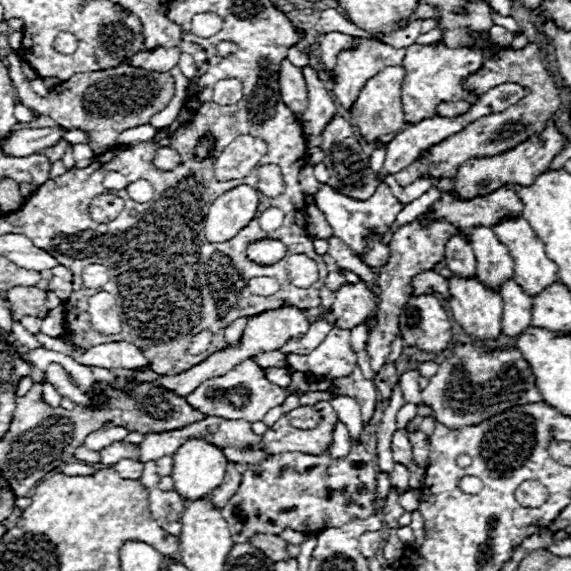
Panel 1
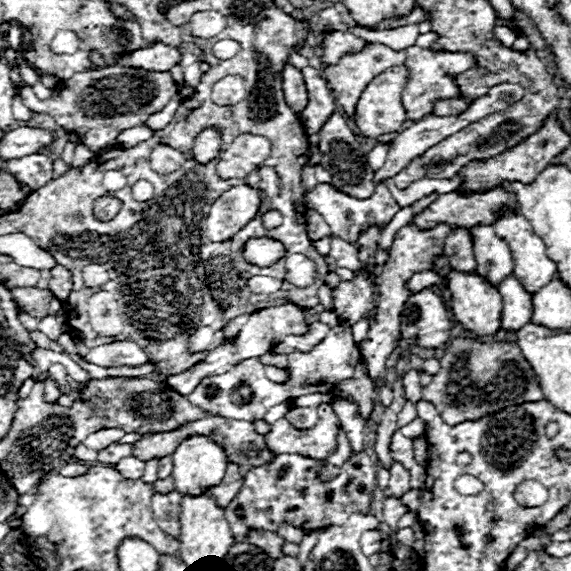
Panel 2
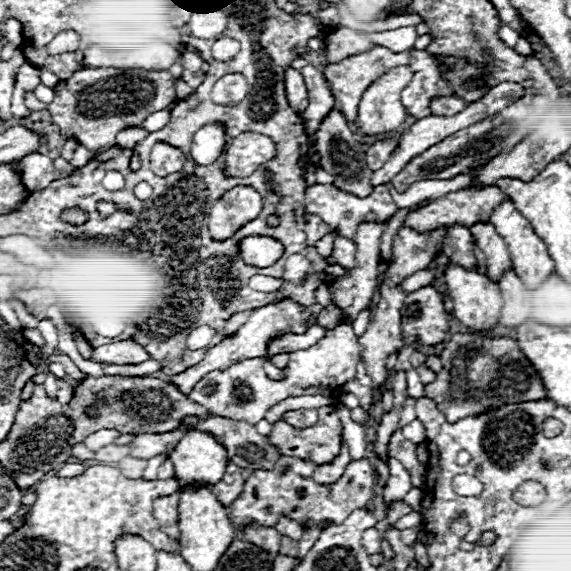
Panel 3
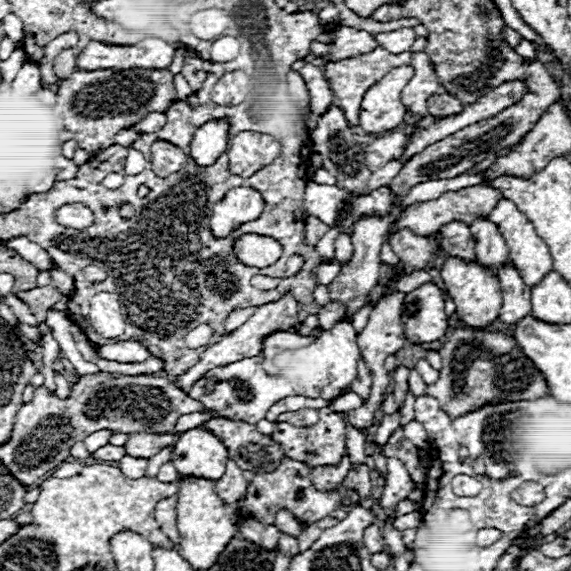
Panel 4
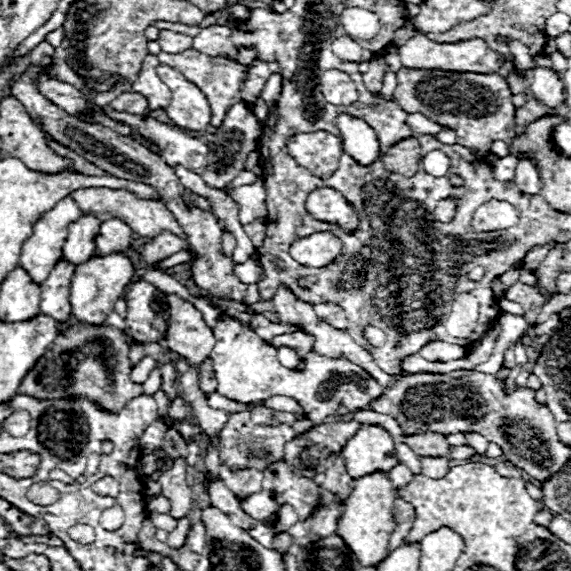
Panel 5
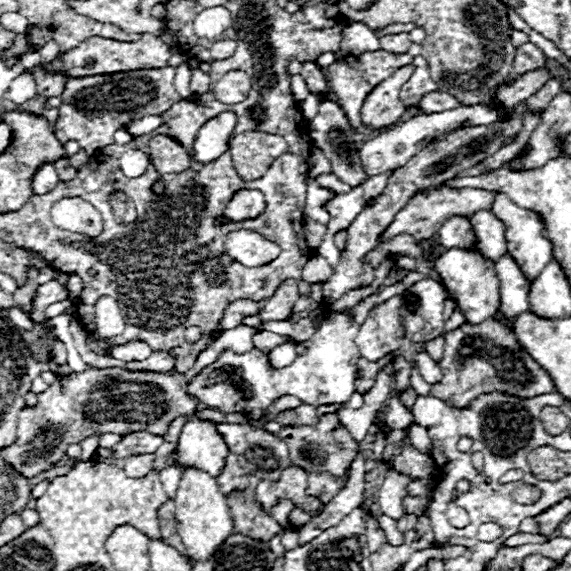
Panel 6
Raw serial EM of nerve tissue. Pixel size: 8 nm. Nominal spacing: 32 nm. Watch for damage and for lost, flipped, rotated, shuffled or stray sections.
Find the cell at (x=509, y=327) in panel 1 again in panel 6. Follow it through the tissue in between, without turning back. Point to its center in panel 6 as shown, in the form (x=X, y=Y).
(x=514, y=289)

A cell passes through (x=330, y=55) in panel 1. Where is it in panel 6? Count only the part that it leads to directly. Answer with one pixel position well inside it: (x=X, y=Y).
(x=357, y=39)

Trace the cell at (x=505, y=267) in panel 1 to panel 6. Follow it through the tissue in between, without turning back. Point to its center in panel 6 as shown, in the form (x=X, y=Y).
(x=490, y=233)

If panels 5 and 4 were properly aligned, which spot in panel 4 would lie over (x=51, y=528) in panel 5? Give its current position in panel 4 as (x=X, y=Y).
(x=519, y=528)

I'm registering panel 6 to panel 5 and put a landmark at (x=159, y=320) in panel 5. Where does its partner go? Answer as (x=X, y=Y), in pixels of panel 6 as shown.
(x=411, y=320)

